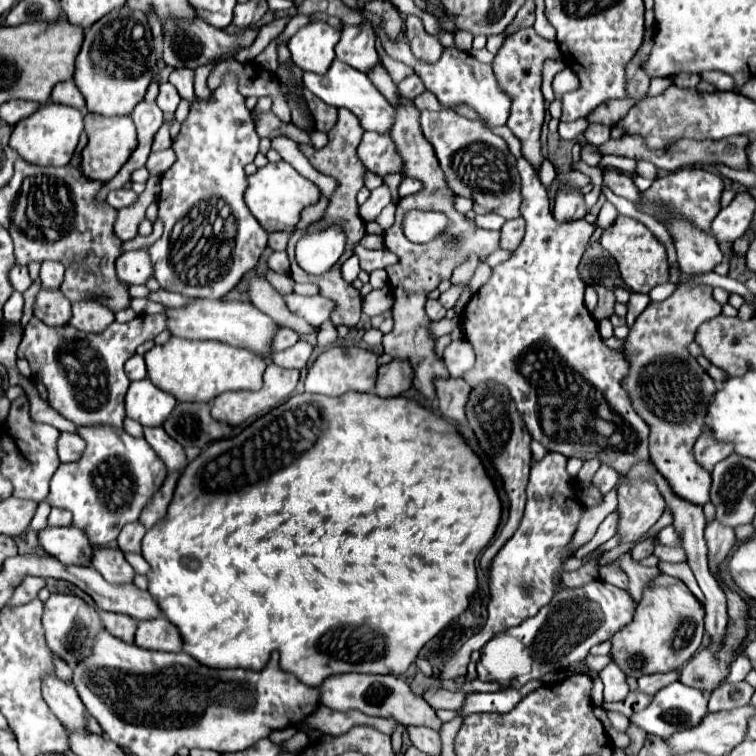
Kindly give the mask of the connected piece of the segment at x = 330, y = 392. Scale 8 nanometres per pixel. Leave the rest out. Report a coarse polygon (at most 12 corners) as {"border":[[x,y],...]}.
{"border":[[331,346],[309,368],[305,392],[371,392],[377,356]]}

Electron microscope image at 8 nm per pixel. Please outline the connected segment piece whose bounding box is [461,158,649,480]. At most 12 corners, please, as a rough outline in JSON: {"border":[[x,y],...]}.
{"border":[[517,160],[525,238],[461,312],[471,388],[625,480],[649,426],[583,304],[593,226]]}

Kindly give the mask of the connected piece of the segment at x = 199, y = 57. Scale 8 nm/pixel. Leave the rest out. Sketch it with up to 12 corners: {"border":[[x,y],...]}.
{"border":[[199,16],[163,22],[163,60],[209,64],[251,46],[257,32],[229,36]]}

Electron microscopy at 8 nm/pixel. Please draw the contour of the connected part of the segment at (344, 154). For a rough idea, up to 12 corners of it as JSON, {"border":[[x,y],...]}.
{"border":[[349,110],[325,148],[299,144],[313,168],[337,180],[321,222],[347,226],[347,254],[365,236],[357,192],[363,128]]}

